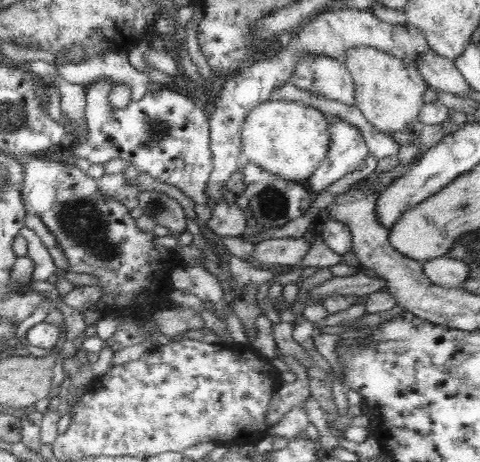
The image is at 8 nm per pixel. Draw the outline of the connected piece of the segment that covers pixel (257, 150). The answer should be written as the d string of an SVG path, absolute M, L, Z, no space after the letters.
M268 100L245 116L242 126L242 157L284 180L307 182L326 158L330 146L329 123L316 107L294 101Z

